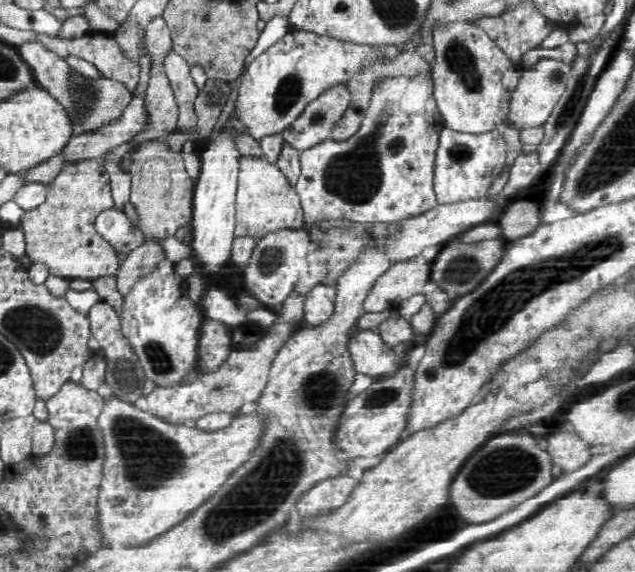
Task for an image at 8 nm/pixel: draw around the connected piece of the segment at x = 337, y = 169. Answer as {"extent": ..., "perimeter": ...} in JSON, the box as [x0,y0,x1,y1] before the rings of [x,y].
{"extent":[295,73,445,231],"perimeter":[[[430,73],[382,78],[375,83],[362,125],[356,134],[345,142],[324,139],[322,143],[300,152],[301,175],[295,191],[301,198],[305,231],[315,221],[327,219],[387,225],[426,214],[439,205],[433,187],[434,159],[437,158],[438,139],[445,123],[438,111],[433,91],[433,76]]]}

